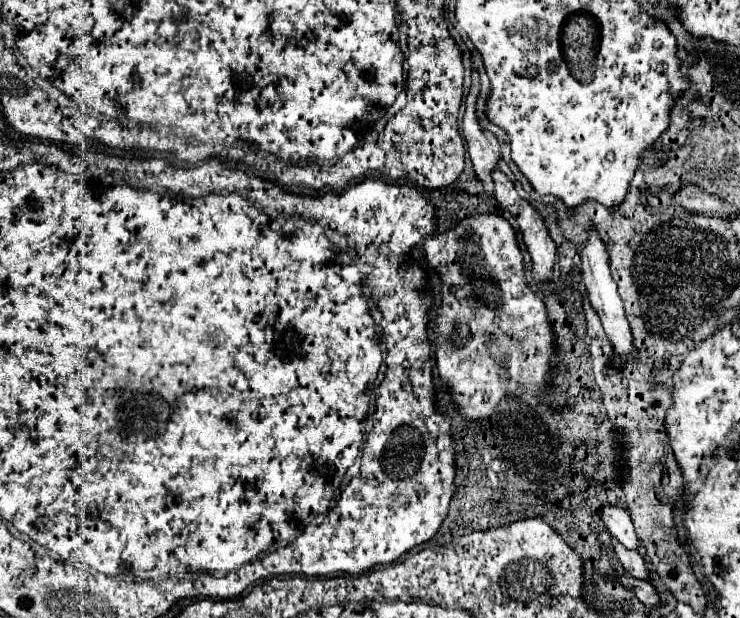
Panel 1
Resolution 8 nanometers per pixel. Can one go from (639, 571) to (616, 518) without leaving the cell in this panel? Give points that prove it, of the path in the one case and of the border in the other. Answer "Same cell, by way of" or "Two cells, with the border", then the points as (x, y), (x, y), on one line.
Two cells, with the border (614, 540), (618, 541), (622, 546), (628, 548), (628, 550), (638, 549)

